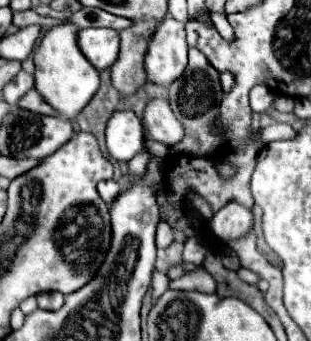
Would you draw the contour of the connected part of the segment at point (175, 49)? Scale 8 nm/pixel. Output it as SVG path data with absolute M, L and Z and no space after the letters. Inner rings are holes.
M165 19L153 33L145 53L145 77L147 83L169 85L187 67L187 39L185 23Z

